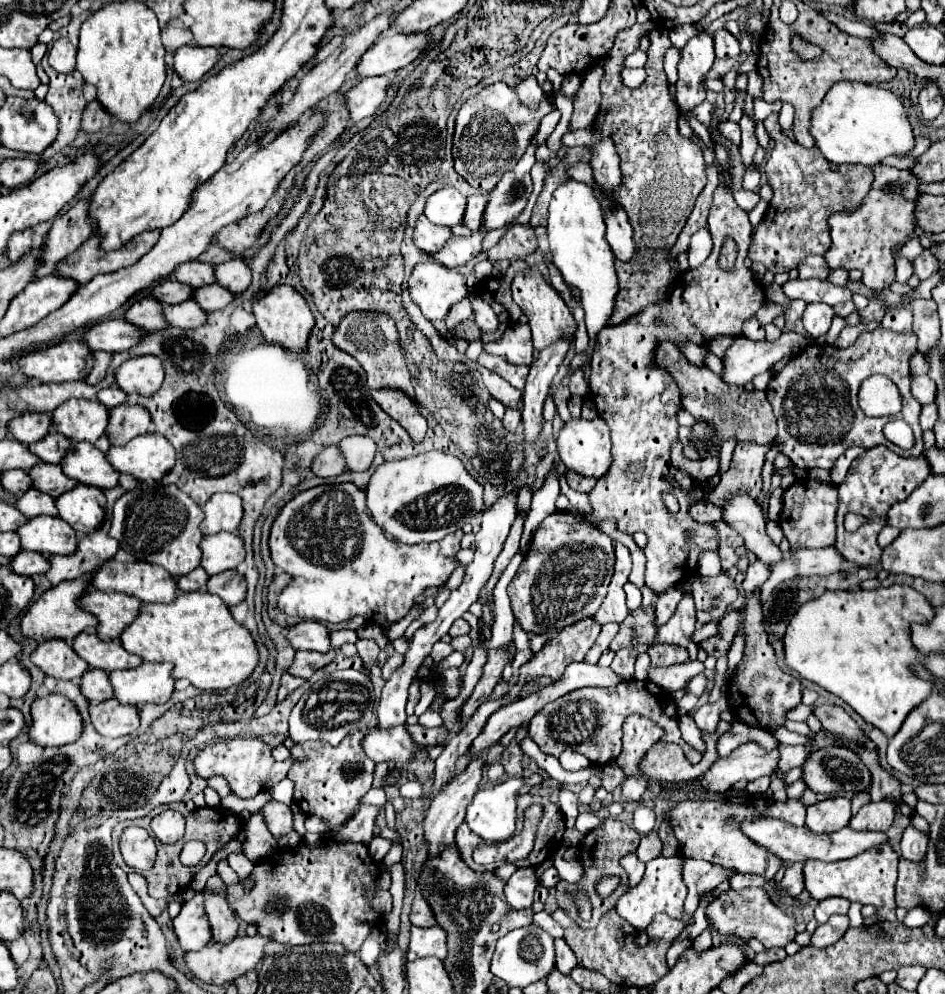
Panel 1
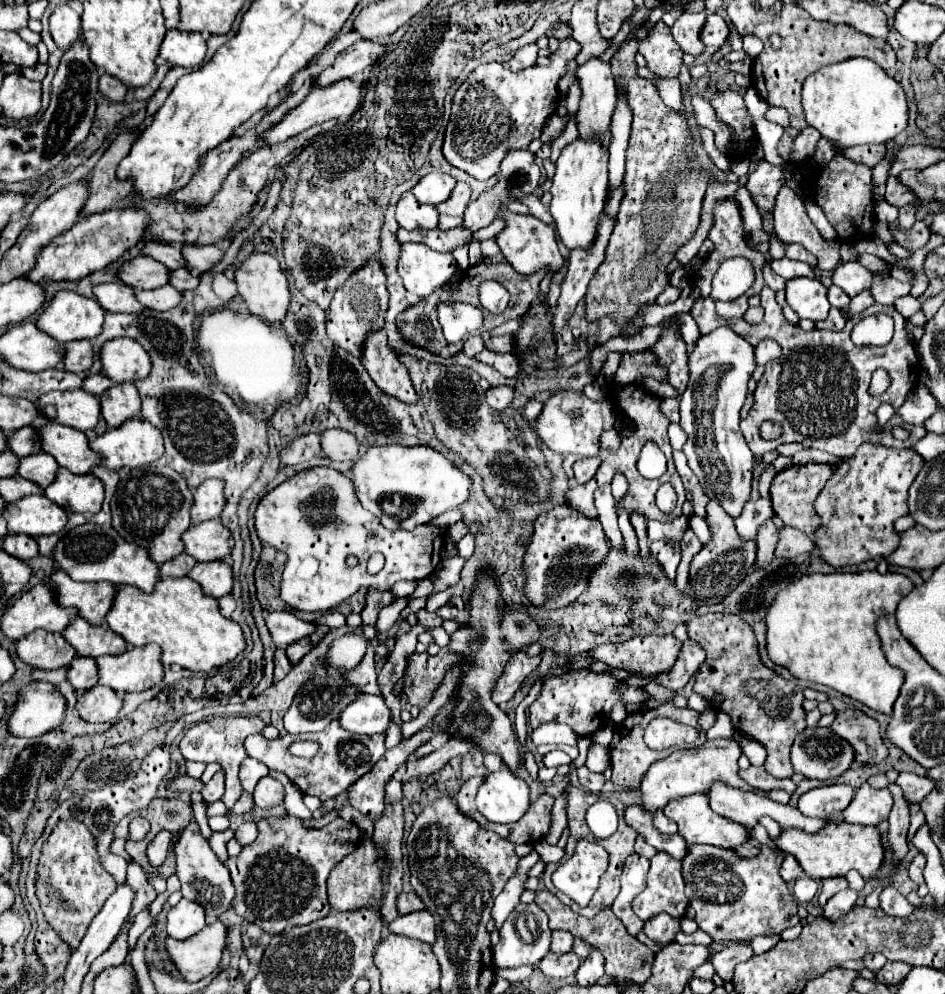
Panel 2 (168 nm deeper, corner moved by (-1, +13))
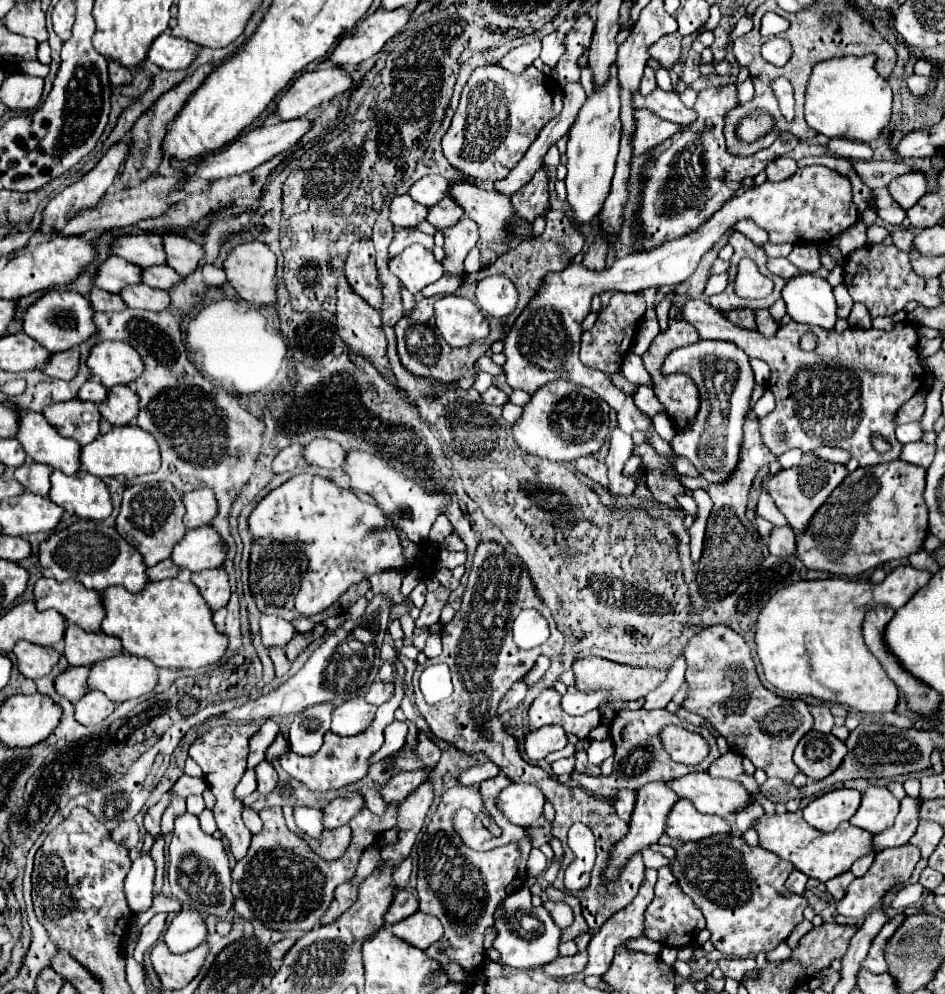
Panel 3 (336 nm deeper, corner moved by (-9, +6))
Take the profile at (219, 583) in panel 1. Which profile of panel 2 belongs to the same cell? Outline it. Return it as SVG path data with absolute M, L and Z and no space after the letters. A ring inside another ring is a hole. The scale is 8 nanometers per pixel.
M226 560L196 564L188 576L194 578L196 582L200 582L202 590L206 594L212 594L214 598L222 598L222 596L230 594L232 586L234 586L232 564Z

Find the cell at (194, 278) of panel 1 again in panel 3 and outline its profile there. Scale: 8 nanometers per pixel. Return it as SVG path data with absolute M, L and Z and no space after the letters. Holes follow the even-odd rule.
M136 233L136 235L118 235L110 245L112 255L126 259L128 263L150 267L164 265L166 255L162 249L162 237L156 233Z

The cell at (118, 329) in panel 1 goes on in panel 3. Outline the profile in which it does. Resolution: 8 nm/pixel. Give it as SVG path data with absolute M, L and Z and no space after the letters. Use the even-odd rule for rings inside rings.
M54 287L24 311L22 329L26 335L30 335L34 341L46 347L50 353L60 353L78 347L94 333L96 327L92 323L92 313L94 311L90 307L90 301L84 299L78 291L66 287Z

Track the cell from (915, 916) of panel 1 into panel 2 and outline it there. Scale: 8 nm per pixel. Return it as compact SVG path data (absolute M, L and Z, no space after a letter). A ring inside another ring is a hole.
M844 820L834 824L830 822L824 830L816 834L808 834L804 830L786 830L780 834L776 844L786 852L792 854L802 870L816 880L846 876L848 870L858 870L864 880L874 878L884 862L884 846L880 840L880 830L876 826L856 826Z

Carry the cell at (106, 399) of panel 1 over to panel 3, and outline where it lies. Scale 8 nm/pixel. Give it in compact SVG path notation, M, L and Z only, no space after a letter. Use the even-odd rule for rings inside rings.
M88 379L82 389L78 391L78 399L80 401L92 401L92 403L100 403L100 399L106 399L106 393L108 389L102 387L102 383L94 381L94 379Z

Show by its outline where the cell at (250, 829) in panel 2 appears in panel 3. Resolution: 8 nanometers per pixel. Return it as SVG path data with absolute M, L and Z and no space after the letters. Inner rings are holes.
M244 805L242 809L242 819L244 819L244 825L252 831L252 833L258 833L262 829L262 821L258 817L258 813L250 807L250 805Z

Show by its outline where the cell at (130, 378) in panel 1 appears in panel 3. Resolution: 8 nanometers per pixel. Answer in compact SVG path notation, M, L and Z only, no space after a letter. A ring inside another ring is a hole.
M122 341L96 343L86 357L86 365L94 377L100 377L106 389L114 385L128 385L144 371L138 351L134 351L130 343Z

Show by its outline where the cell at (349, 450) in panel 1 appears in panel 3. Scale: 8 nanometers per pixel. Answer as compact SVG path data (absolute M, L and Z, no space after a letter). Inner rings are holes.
M314 439L304 447L304 461L324 469L338 469L344 465L346 451L330 439Z

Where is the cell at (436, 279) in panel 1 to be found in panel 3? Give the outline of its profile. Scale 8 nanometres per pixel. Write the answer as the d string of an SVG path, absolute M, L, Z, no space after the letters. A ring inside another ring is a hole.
M422 245L406 247L398 257L390 261L388 267L414 295L442 277L442 265L434 259L432 251L426 251Z

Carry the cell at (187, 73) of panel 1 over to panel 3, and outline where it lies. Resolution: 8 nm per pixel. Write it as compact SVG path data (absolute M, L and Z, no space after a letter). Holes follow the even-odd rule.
M170 31L158 35L158 39L154 39L154 43L150 45L150 53L148 53L148 59L154 65L168 71L186 69L194 61L194 57L196 57L196 45L186 39L178 39L170 35Z

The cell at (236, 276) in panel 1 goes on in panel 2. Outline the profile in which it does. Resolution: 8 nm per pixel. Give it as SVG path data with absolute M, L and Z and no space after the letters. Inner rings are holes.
M184 246L182 252L184 252L184 258L188 262L188 270L194 276L202 276L204 272L218 266L224 258L224 250L220 250L218 246L194 246L194 248Z

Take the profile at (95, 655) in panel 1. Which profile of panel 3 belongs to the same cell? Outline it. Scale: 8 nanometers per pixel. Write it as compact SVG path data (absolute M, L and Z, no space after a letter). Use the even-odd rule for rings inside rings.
M68 625L64 631L64 657L70 665L90 665L122 653L118 637L106 633L86 633L78 625Z

